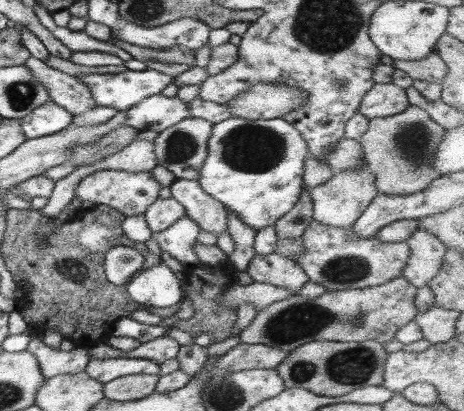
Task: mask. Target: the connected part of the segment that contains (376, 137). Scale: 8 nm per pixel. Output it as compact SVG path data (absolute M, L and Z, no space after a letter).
M416 105L392 116L369 119L368 130L360 138L360 143L364 151L363 160L372 169L379 192L398 196L414 194L438 178L439 172L433 162L444 135L445 128Z

